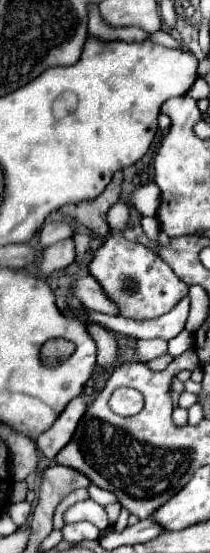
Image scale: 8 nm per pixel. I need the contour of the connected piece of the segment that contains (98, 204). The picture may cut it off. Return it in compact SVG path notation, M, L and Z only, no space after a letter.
M117 171L111 179L111 183L105 187L105 191L89 201L81 201L81 203L71 203L63 207L63 213L73 215L77 221L85 223L89 229L93 229L99 235L107 235L109 233L109 223L107 223L107 211L119 201L119 191L121 191L121 181L123 175L121 171Z

